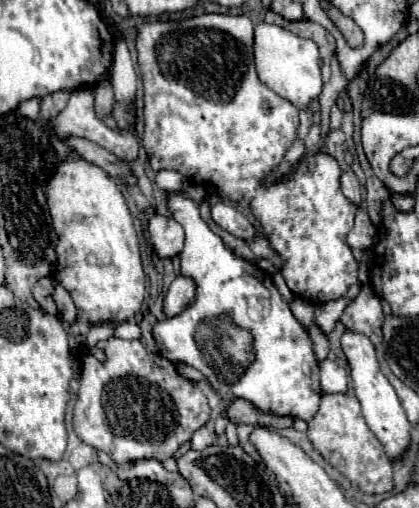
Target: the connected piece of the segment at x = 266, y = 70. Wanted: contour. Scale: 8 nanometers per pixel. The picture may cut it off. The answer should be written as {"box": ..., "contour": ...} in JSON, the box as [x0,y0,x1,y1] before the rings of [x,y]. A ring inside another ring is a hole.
{"box":[255,22,323,110],"contour":[[[261,22],[255,28],[255,64],[259,80],[299,110],[307,110],[309,104],[321,94],[323,82],[319,72],[319,52],[313,40],[299,38],[275,24]]]}

